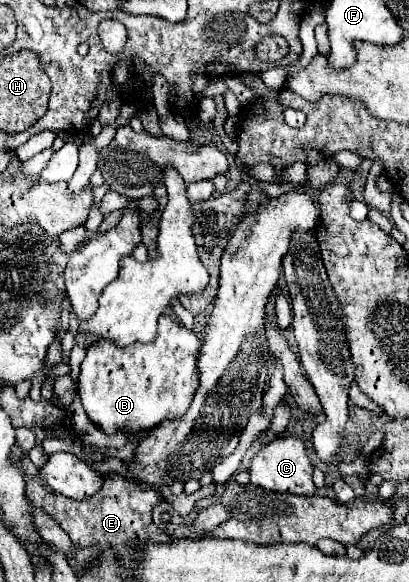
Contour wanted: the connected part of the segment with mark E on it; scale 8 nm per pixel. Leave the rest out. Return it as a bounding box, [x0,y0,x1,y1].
[26,473,172,565]

